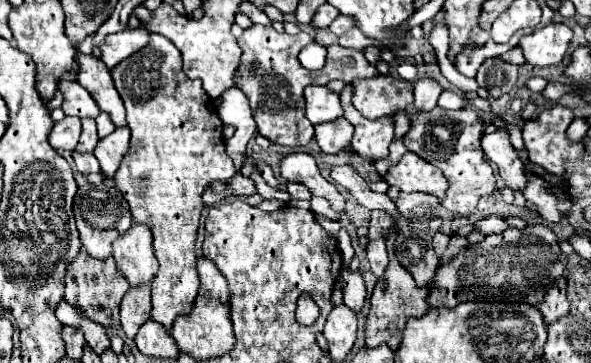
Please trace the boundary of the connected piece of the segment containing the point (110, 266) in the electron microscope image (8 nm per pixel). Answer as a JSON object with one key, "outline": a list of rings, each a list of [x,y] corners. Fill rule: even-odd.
{"outline":[[[80,252],[66,270],[66,292],[64,292],[64,300],[70,304],[78,304],[78,308],[84,310],[84,314],[110,328],[110,326],[118,326],[120,324],[120,300],[126,294],[128,280],[116,270],[114,258],[106,258],[106,260],[96,260],[92,256],[88,256],[86,252]]]}

